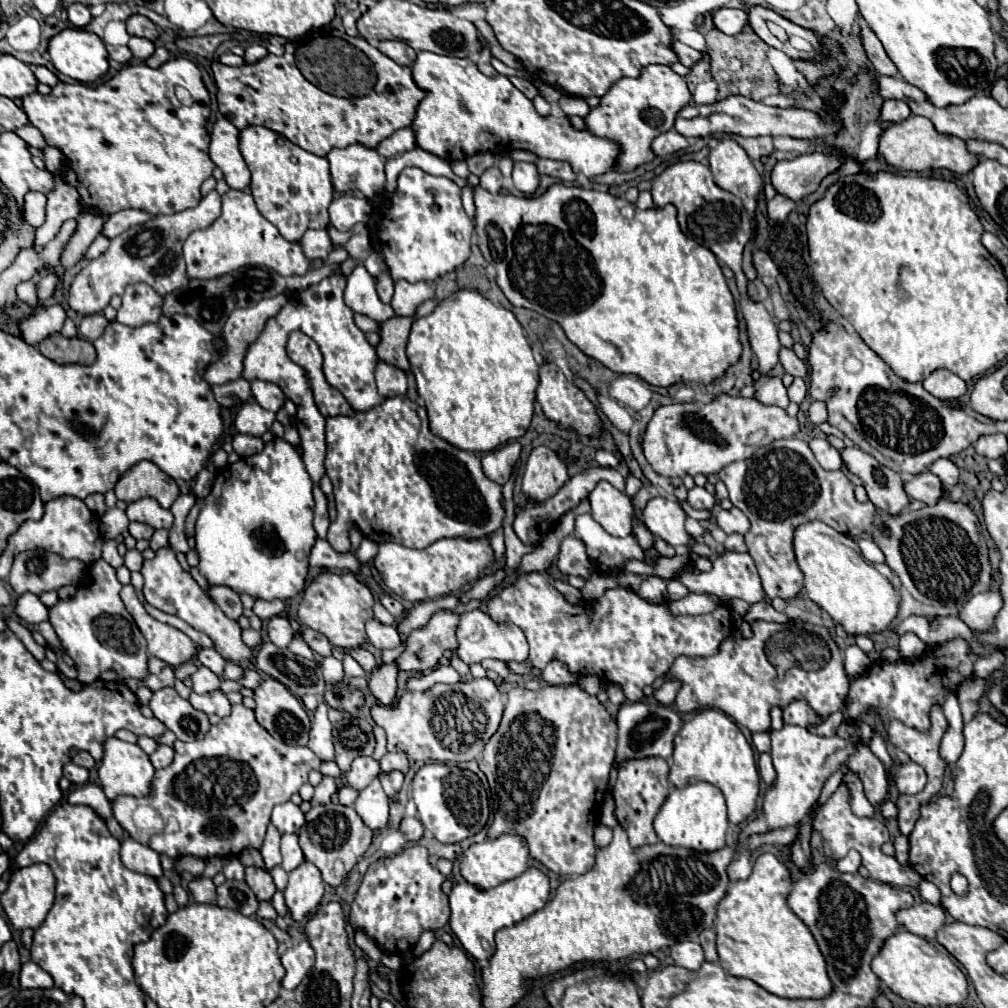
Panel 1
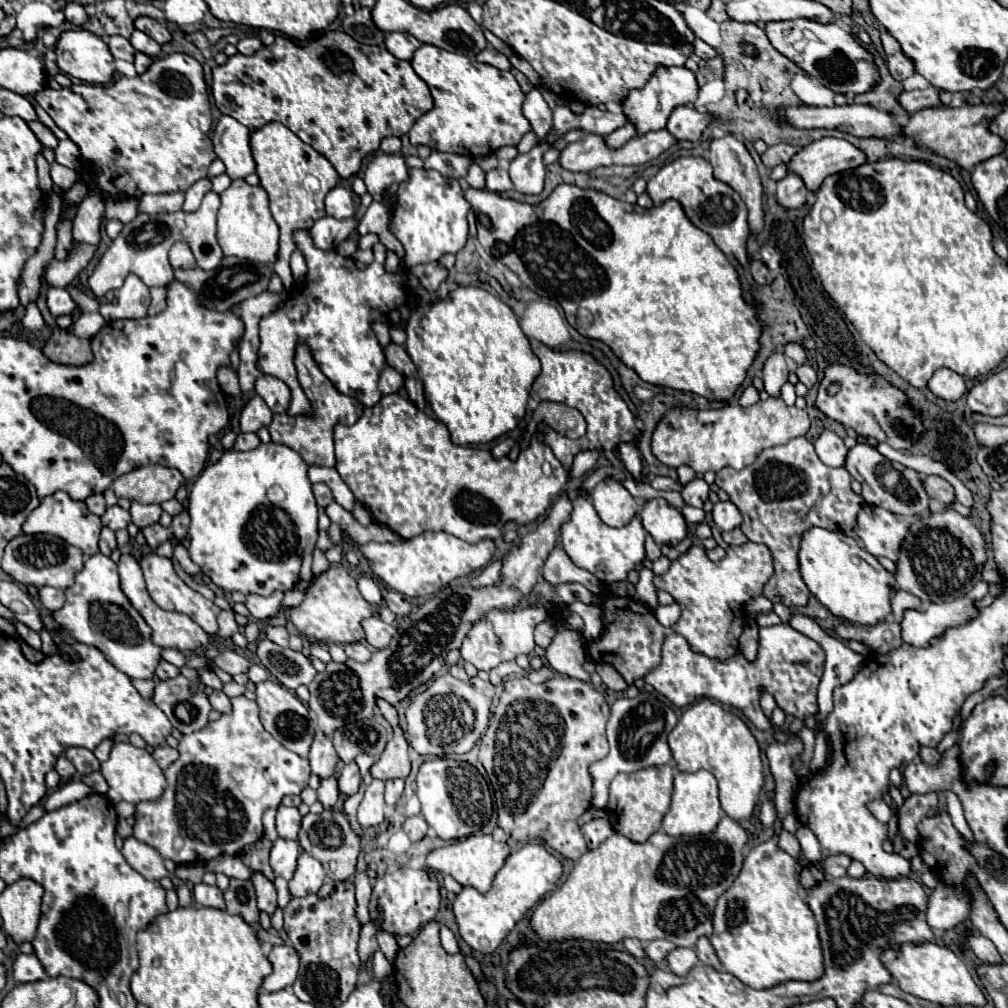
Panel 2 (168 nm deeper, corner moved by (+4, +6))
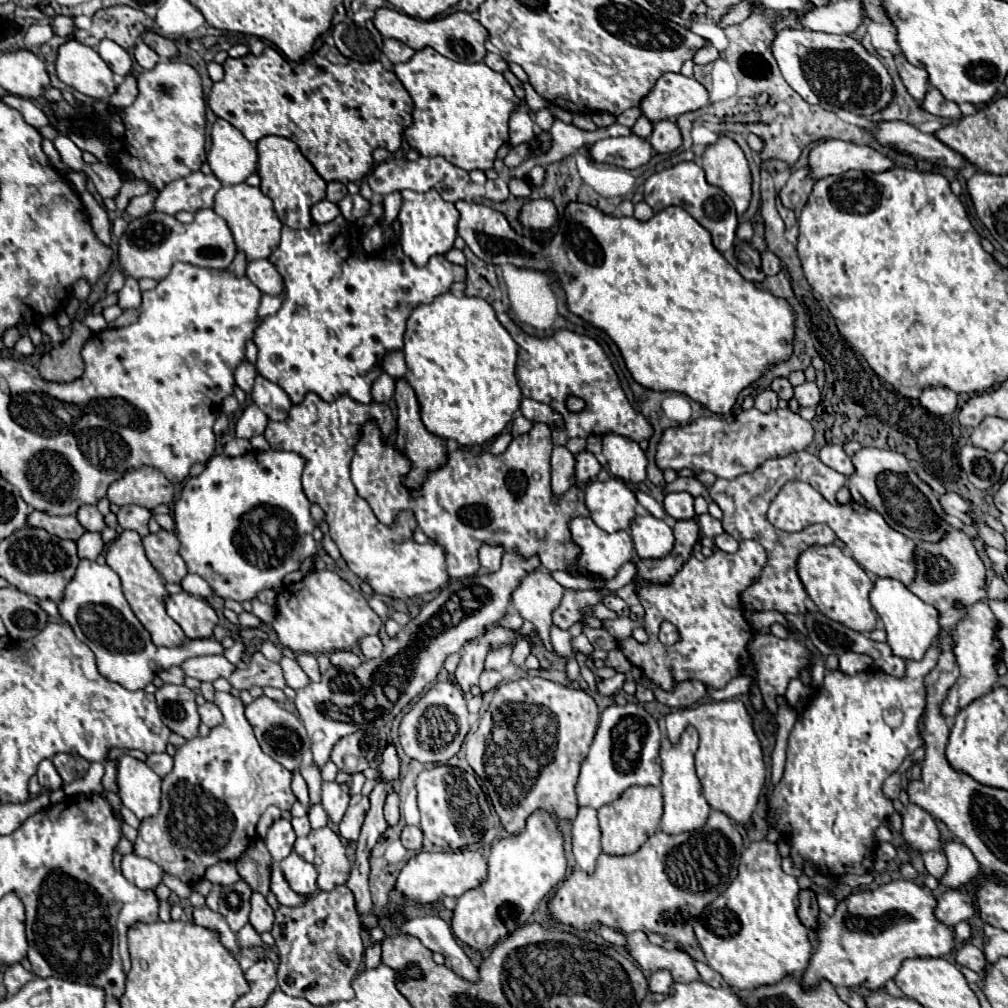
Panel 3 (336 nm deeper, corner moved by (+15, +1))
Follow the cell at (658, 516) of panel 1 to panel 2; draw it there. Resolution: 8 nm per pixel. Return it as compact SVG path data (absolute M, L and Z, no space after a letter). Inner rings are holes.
M663 498L647 502L641 510L643 528L653 536L657 544L679 544L687 536L687 524L679 510L667 506Z

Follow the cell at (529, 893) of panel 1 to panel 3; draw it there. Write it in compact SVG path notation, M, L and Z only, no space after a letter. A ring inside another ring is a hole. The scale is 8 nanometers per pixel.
M536 811L528 817L524 833L500 839L492 847L488 857L488 879L480 889L472 889L458 897L452 911L454 935L480 953L492 949L498 939L510 935L530 919L538 903L564 879L564 875L566 855L562 849L560 827L546 811Z

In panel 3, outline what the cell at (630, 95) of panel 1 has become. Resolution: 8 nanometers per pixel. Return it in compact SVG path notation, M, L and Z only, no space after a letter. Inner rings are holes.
M668 73L664 77L660 77L656 81L656 85L652 87L652 91L640 101L640 109L644 111L644 117L652 119L652 123L660 121L660 119L670 119L670 117L678 117L682 113L688 111L696 111L700 107L708 105L708 91L692 77L684 77L682 73Z

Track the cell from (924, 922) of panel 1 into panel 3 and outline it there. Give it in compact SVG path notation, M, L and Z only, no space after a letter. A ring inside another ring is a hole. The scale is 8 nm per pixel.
M944 891L936 897L934 915L946 927L954 927L974 915L974 901L962 891Z

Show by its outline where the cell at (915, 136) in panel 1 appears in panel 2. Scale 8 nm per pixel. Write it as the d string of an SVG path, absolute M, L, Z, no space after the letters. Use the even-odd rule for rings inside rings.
M965 104L965 106L961 106L961 108L919 110L919 112L911 114L911 120L909 120L909 124L907 124L903 130L907 130L907 138L911 138L911 140L915 140L915 142L919 142L919 144L929 146L929 148L935 150L939 156L945 156L945 158L957 162L961 168L967 168L967 170L969 170L971 166L975 166L975 164L979 164L979 162L983 162L983 160L987 160L987 158L993 158L993 156L1005 152L1007 142L1005 142L1001 136L997 136L997 134L993 134L993 132L989 130L989 122L991 122L1001 110L1003 110L1003 104Z

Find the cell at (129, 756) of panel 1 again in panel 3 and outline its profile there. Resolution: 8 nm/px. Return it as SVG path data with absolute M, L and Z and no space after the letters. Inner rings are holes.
M120 755L116 761L118 797L138 819L146 819L160 809L160 777L142 761Z

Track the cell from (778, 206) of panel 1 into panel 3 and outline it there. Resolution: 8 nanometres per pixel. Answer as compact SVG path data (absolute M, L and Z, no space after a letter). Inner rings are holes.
M804 167L804 169L798 169L798 171L794 171L792 175L790 175L790 179L786 181L786 185L778 191L778 197L780 197L780 201L782 201L782 205L786 207L786 209L796 209L798 207L798 199L802 201L802 203L806 203L806 199L810 197L810 193L812 193L812 185L814 185L814 181L808 177L808 169Z

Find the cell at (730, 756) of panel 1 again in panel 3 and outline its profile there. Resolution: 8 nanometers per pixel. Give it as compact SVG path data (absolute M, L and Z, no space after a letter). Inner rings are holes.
M712 701L688 709L672 711L666 717L666 735L670 743L678 743L686 727L694 727L700 737L696 751L696 773L704 787L704 797L714 811L724 811L732 821L746 823L756 809L764 787L766 767L762 761L760 741L752 729L752 719L742 701Z

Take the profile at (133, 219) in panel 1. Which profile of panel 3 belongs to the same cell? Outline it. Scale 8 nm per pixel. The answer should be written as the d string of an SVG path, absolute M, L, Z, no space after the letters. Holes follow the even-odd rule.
M194 171L188 177L176 179L168 183L156 197L154 211L176 215L178 211L196 213L198 209L212 207L214 195L222 183L214 175L204 175L202 171Z

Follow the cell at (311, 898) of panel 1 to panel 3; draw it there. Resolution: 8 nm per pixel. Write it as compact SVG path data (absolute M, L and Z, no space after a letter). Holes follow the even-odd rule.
M294 851L284 861L280 861L280 869L284 871L284 877L292 887L292 891L296 891L298 895L312 895L318 889L316 869L312 867L312 863L304 861Z

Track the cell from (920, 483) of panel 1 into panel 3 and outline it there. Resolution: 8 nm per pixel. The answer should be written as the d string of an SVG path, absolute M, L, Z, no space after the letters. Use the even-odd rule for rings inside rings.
M948 491L948 493L940 495L940 505L944 507L944 513L946 513L946 515L954 515L954 517L958 517L962 523L972 525L972 519L966 515L966 511L968 511L970 507L968 507L968 503L966 503L960 495Z

